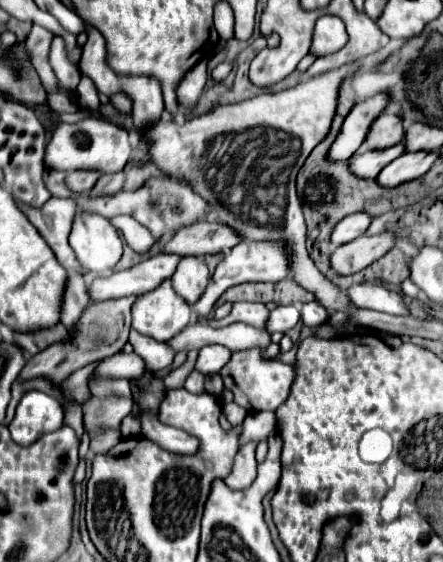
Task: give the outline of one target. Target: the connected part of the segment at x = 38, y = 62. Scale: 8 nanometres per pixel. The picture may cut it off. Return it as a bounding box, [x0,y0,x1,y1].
[26,25,78,113]

